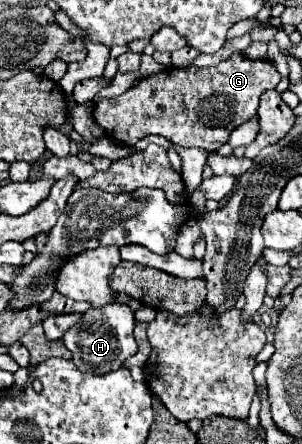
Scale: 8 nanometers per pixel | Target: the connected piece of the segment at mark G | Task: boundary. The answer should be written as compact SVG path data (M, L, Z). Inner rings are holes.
M232 54L228 60L220 62L218 66L208 66L208 68L196 68L190 66L186 70L182 68L168 68L160 74L142 78L136 86L128 88L124 94L116 98L100 98L94 104L94 120L96 124L106 132L108 138L114 138L116 142L122 142L126 146L132 146L134 142L156 134L172 142L174 146L182 148L202 148L206 152L216 152L226 144L226 136L238 124L244 124L250 120L250 116L256 114L258 102L262 92L276 88L280 82L280 74L274 68L270 60L246 60L242 54Z

